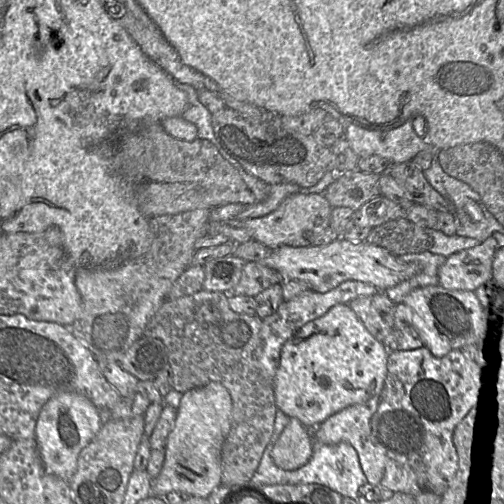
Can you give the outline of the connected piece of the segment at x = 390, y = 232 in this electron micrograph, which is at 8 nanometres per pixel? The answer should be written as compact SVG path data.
M407 218L391 220L372 228L365 242L382 247L394 256L430 252L433 240L427 229Z

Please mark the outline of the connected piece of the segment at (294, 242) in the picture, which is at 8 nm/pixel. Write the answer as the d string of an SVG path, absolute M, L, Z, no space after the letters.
M295 193L288 196L272 213L242 221L242 225L251 234L252 240L275 250L280 246L309 246L311 234L319 234L330 226L332 207L323 194Z

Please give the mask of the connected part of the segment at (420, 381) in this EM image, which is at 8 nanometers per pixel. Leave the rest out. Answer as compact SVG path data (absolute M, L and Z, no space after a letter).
M426 347L408 351L390 351L387 359L387 376L381 392L365 403L349 406L327 418L313 429L313 438L327 445L336 445L341 442L349 443L357 452L359 463L367 479L367 483L374 487L383 487L394 493L401 492L412 496L425 491L442 496L450 486L458 468L458 456L452 440L454 429L472 409L481 405L490 395L490 390L487 382L483 379L482 371L467 358L466 351L452 350L442 358L433 356Z

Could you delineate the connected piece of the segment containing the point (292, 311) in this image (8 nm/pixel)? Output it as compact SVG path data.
M348 280L326 293L308 290L291 300L283 301L275 313L262 319L260 343L256 350L256 357L263 366L267 378L270 381L274 378L280 362L281 349L285 342L306 323L323 316L337 304L348 304L356 298L372 296L378 292L380 290L371 284Z

